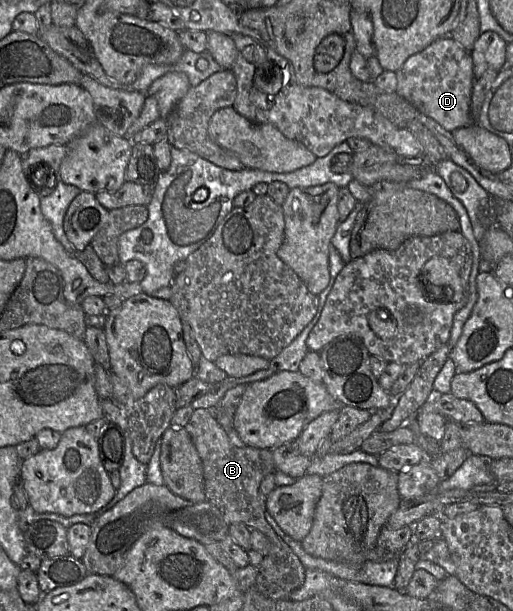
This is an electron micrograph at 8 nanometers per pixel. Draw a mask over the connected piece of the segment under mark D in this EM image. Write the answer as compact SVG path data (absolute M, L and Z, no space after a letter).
M450 36L439 38L408 57L396 71L396 76L396 93L446 130L452 132L475 123L471 110L472 90L476 80L472 56Z

